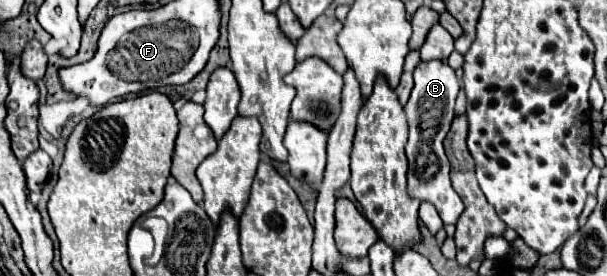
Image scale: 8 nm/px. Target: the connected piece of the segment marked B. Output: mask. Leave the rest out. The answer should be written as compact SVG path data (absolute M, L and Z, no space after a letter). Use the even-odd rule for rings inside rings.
M440 60L420 62L414 70L414 88L410 100L404 106L410 126L408 144L406 144L406 156L410 164L408 192L418 200L430 200L436 206L444 224L456 224L456 220L464 212L464 202L450 184L450 162L442 146L450 130L450 124L454 120L454 100L460 88L462 88L460 80L446 62Z

